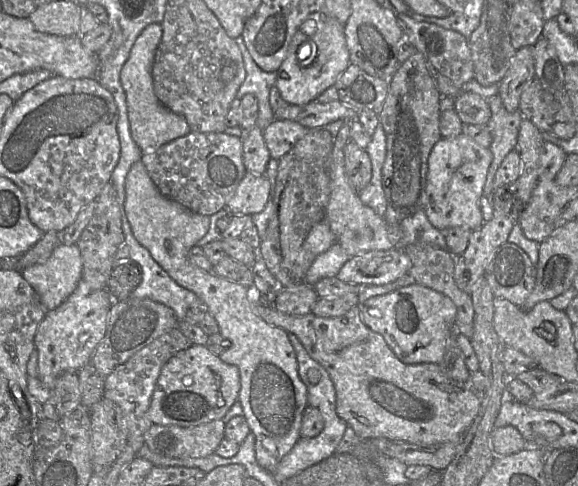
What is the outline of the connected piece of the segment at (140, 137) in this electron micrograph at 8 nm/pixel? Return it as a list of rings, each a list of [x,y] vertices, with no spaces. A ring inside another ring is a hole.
[[[160,23],[146,26],[134,42],[129,57],[120,72],[120,82],[126,95],[131,136],[143,153],[154,151],[191,131],[186,119],[166,108],[154,93],[152,67],[161,37]]]

